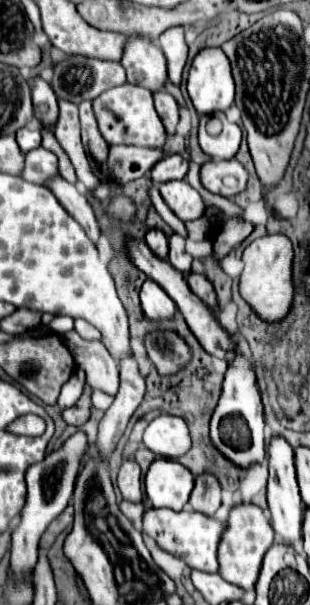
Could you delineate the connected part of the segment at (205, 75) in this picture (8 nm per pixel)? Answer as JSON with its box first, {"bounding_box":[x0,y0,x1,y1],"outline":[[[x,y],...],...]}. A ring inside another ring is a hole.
{"bounding_box":[187,48,235,114],"outline":[[[203,48],[195,56],[187,78],[187,92],[199,114],[227,110],[233,104],[235,82],[221,48]]]}

